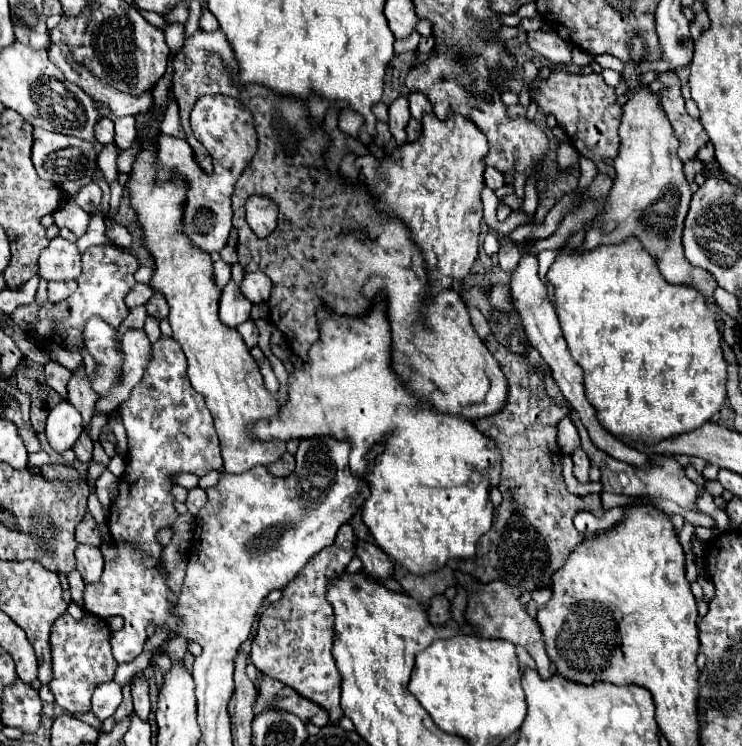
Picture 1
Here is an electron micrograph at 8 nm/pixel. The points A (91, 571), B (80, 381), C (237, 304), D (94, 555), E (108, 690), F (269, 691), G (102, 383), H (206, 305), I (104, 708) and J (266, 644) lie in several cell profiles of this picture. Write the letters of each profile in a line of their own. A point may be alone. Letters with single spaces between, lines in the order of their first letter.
A D
B
C
E I
F
G
H
J

